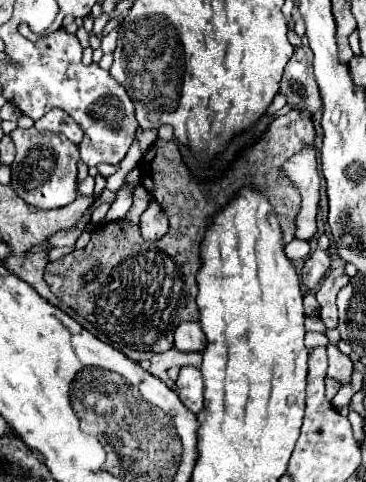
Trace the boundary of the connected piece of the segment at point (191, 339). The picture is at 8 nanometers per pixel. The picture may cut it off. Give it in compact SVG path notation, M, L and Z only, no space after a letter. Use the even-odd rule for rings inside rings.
M182 322L174 332L174 346L182 352L198 350L202 352L206 348L206 336L198 322Z

